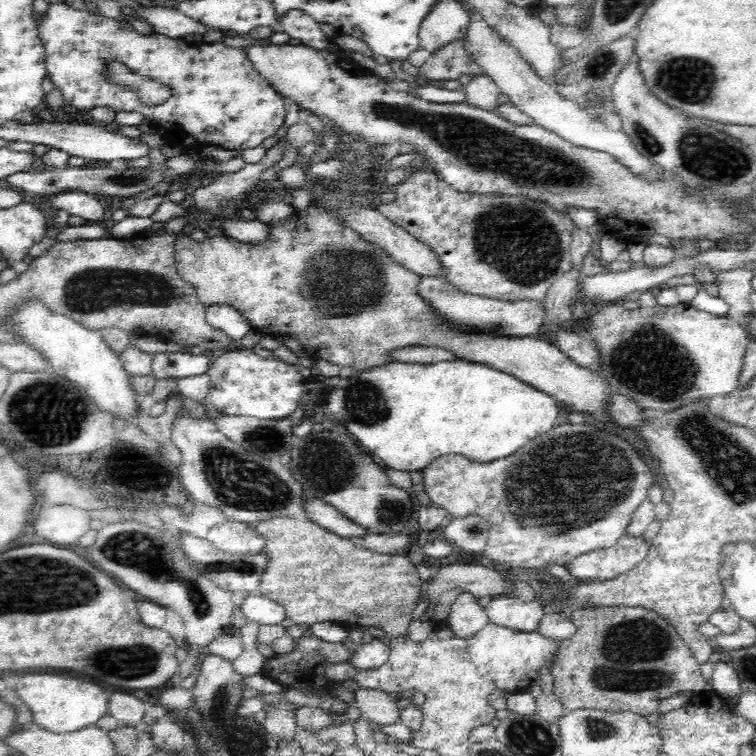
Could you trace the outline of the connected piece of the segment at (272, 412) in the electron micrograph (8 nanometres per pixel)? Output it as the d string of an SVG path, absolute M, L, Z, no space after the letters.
M244 347L217 357L207 373L210 392L206 395L205 402L212 404L218 412L274 420L286 418L298 408L306 374L297 365L274 357L263 358L252 349Z

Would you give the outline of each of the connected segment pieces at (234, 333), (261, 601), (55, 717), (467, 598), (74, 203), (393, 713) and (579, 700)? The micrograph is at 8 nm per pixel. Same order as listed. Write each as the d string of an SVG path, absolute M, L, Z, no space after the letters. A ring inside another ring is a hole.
M230 305L205 307L204 321L212 328L224 332L231 341L242 340L249 331L248 323L240 320L240 315Z
M259 594L244 595L238 598L247 622L258 622L262 626L280 626L289 618L286 607L268 600Z
M24 674L20 676L15 691L29 706L33 722L52 731L70 733L88 724L98 722L108 714L109 696L106 690L94 682L56 676L56 674Z
M460 590L450 606L447 624L460 638L468 638L489 622L485 608L478 604L478 597Z
M65 192L56 195L53 201L49 201L54 208L52 210L63 209L72 216L80 216L80 218L94 223L102 220L104 216L104 206L98 197L82 192Z
M359 689L355 692L355 704L370 721L381 725L399 721L395 700L383 690Z
M610 606L610 607L594 607L582 610L570 610L571 619L575 624L575 633L570 638L564 638L561 641L558 654L556 655L555 664L551 674L554 677L553 693L564 704L566 711L576 710L580 707L595 707L598 710L614 710L614 711L639 711L640 714L646 714L658 711L658 704L664 698L668 698L675 693L681 691L708 692L711 685L700 671L699 662L692 656L690 649L686 646L683 638L677 633L677 630L666 622L655 610L650 610L644 606Z

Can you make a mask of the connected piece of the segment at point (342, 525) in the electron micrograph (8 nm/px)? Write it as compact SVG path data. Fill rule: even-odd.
M306 499L306 501L308 502L308 508L303 517L319 524L322 528L350 540L362 539L367 536L368 532L365 526L356 524L331 505L318 499Z

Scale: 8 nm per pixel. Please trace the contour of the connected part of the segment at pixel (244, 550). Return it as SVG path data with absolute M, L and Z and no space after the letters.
M228 521L214 524L205 539L224 552L238 554L260 554L264 552L266 538L255 524Z

